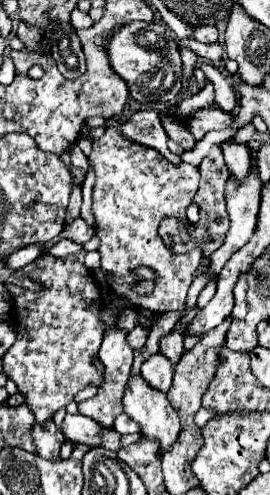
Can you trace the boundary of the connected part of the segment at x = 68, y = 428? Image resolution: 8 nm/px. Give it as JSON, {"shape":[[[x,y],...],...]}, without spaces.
{"shape":[[[80,413],[66,415],[66,419],[62,423],[62,433],[68,441],[84,443],[90,447],[94,447],[98,443],[98,439],[102,439],[102,431],[104,431],[104,427],[100,423],[94,423],[92,419],[86,419]]]}

